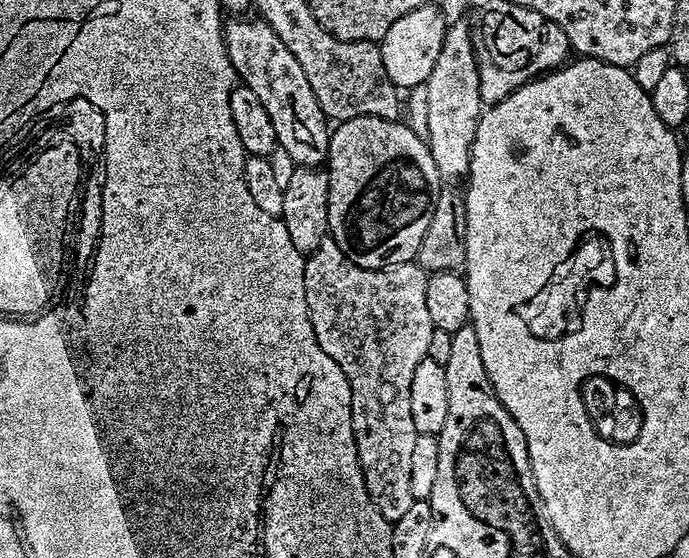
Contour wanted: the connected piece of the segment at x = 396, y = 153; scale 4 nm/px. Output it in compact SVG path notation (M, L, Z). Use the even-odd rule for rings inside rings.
M364 116L350 118L348 121L337 123L331 129L328 137L328 158L326 171L330 182L330 198L328 199L328 231L330 239L338 242L338 246L344 251L344 256L350 258L363 268L389 268L395 264L411 264L418 254L418 246L422 246L422 238L426 238L426 226L430 226L430 218L434 214L434 206L440 197L442 187L442 173L434 162L432 152L428 148L425 137L414 134L414 130L407 123L396 120L383 120L378 116Z

